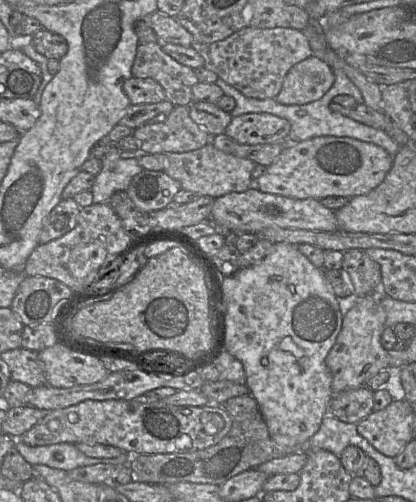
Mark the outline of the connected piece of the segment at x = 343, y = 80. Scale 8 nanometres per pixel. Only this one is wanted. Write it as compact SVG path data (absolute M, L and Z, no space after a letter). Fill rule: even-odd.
M332 68L332 70L335 76L335 81L332 87L319 100L302 105L281 104L273 98L257 99L247 97L219 77L216 81L216 85L223 90L224 94L235 100L235 107L230 112L232 117L245 113L271 113L288 120L291 124L291 129L287 140L290 143L298 143L316 136L347 136L376 144L384 148L392 157L394 157L398 153L400 146L384 130L368 126L348 116L330 110L329 103L335 96L340 94L350 95L357 103L363 103L362 93L346 74L340 69Z

